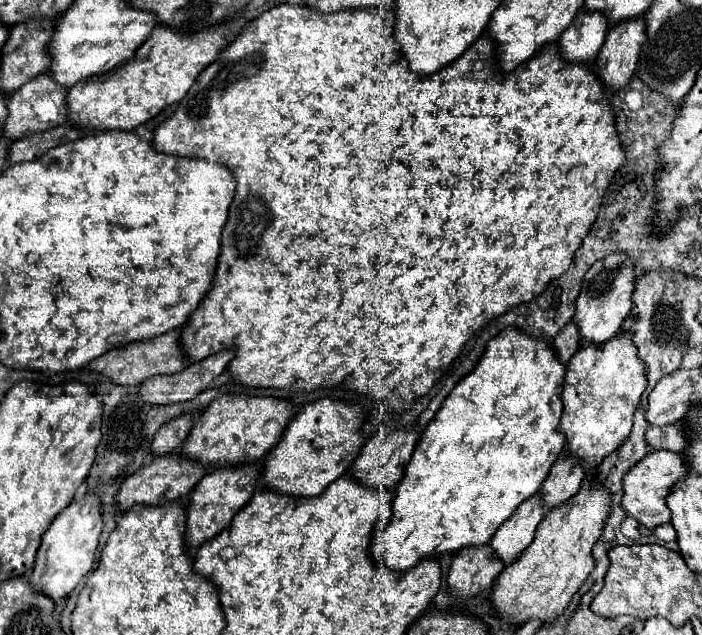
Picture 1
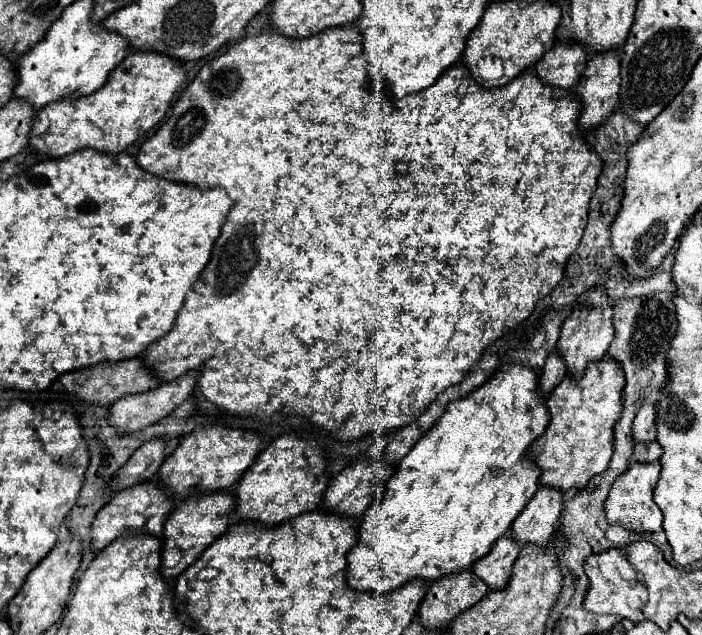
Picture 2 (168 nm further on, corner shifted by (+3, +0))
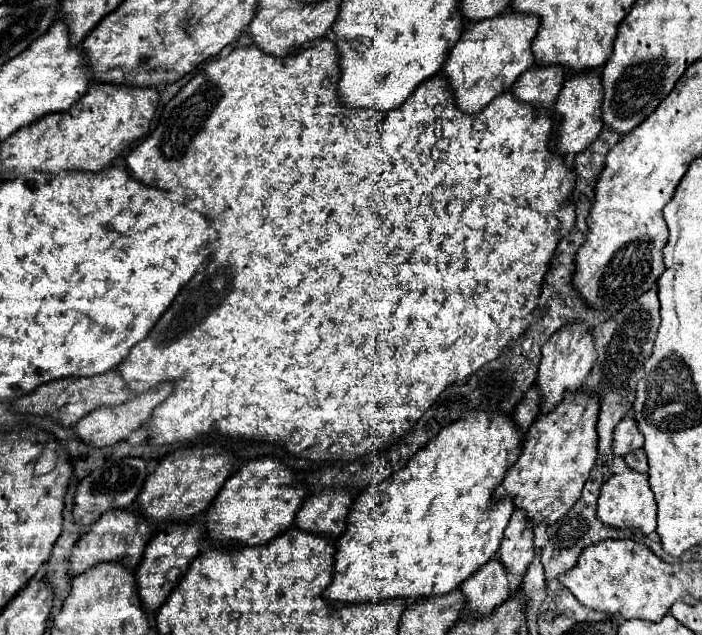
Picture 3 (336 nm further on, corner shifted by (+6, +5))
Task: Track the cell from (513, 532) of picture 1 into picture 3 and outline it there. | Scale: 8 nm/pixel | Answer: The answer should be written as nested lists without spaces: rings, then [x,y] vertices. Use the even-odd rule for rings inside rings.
[[[494,556],[468,580],[464,580],[460,590],[468,598],[466,614],[490,614],[510,594],[508,572],[504,570],[504,564]]]

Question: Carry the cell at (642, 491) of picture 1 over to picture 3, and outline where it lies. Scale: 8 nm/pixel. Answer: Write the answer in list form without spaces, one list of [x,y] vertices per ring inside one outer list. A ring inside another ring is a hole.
[[[626,468],[622,474],[614,474],[610,480],[604,482],[598,498],[596,516],[614,528],[620,530],[642,530],[650,534],[656,530],[656,500],[648,484],[648,474],[640,474],[632,468]]]

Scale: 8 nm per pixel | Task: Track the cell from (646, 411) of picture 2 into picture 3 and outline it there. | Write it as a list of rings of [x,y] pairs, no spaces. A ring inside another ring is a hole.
[[[634,416],[622,418],[622,422],[614,430],[614,454],[624,456],[636,448],[642,448],[644,436],[638,430],[638,424]]]

